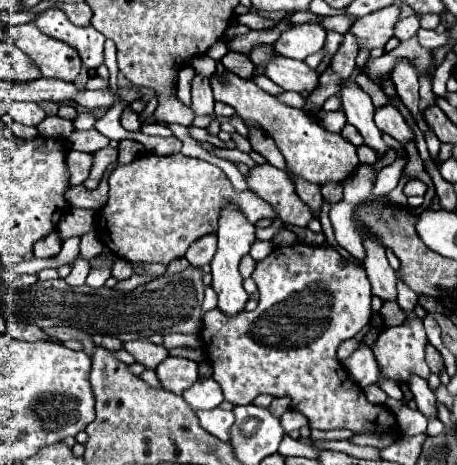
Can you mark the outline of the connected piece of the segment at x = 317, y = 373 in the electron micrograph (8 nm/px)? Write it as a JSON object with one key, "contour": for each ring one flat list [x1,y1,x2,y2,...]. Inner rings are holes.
{"contour":[[296,242,292,246,276,246,270,256,256,264,251,277,260,295,258,308,240,312,238,316,226,316,214,308,206,314,200,332,204,350,214,368,214,380,220,384,224,398,232,404,250,404,258,394,286,394,292,398,292,408,310,420,310,428,348,428,354,434,386,432,396,436,398,428,394,414,390,414,386,406,370,404,364,392,348,380,344,366,336,358,338,346,354,338,372,316,372,294,364,266,340,256,334,248,314,248]]}

